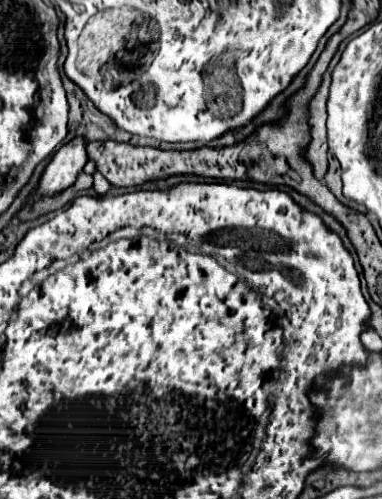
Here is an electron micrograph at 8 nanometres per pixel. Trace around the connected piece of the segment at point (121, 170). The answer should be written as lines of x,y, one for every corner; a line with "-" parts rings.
92,141
88,143
88,157
96,161
98,171
116,187
136,187
172,175
200,175
226,181
248,179
246,165
240,157
240,143
230,147
200,147
194,151
162,151
154,147
134,147
118,141

